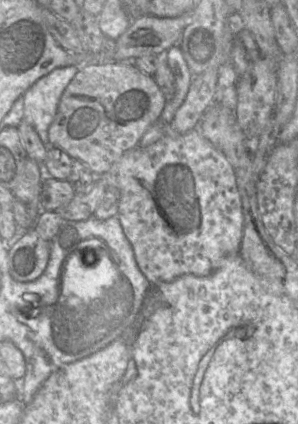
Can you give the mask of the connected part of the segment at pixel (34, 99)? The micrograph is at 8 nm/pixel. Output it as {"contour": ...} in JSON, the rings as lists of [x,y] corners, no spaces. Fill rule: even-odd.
{"contour":[[[79,65],[56,68],[23,95],[23,120],[37,131],[47,150],[50,146],[49,128],[56,117],[61,97],[81,68]]]}

